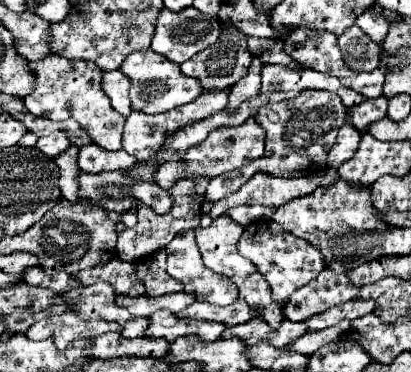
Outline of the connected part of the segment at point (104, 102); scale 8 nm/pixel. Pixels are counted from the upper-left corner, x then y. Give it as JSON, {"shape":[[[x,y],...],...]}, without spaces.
{"shape":[[[50,55],[42,59],[38,67],[36,61],[30,63],[30,69],[38,79],[38,85],[34,87],[34,93],[24,97],[24,105],[28,113],[52,121],[64,121],[72,117],[82,125],[82,129],[86,129],[88,137],[98,147],[106,151],[122,149],[122,125],[126,119],[112,109],[110,99],[106,97],[106,93],[102,93],[100,87],[102,69],[98,69],[98,65],[94,65],[92,61],[74,61],[74,59]]]}

